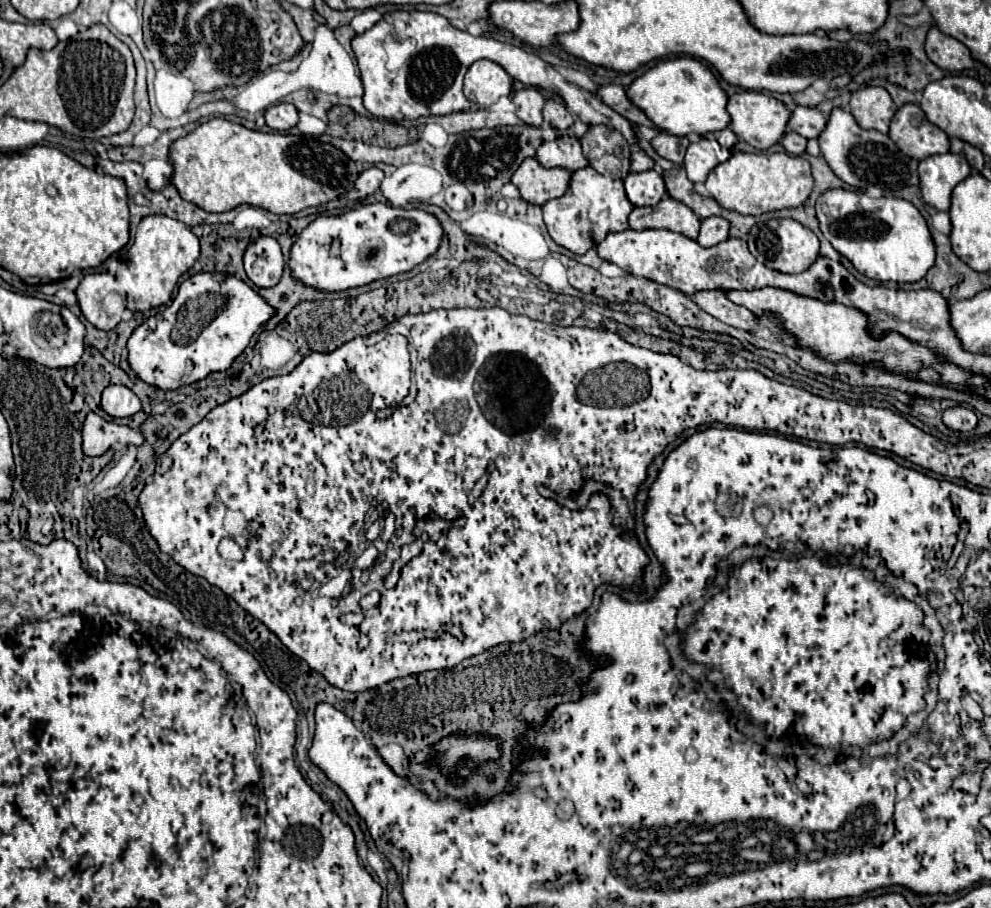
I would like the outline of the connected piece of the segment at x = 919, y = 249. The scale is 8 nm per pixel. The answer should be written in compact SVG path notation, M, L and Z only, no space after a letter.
M829 189L819 195L817 199L817 215L821 223L821 231L825 239L831 241L831 245L847 257L853 267L875 281L897 281L897 283L915 283L927 275L927 271L935 265L935 243L929 233L929 227L923 219L923 215L917 211L917 207L905 199L897 197L879 197L873 199L865 193L847 191L847 189Z

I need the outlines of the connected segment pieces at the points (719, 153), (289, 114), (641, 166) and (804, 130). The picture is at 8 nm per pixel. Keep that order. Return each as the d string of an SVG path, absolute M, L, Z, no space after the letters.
M701 139L699 143L691 143L683 161L683 167L687 171L687 177L693 183L703 183L707 175L721 163L725 161L725 153L719 147L715 139Z
M277 103L265 111L265 123L275 131L287 131L297 125L297 109L291 103Z
M631 147L631 171L633 173L641 173L641 171L649 171L653 169L655 161L639 147Z
M797 107L789 121L789 129L805 139L819 137L825 125L827 125L827 117L815 107Z

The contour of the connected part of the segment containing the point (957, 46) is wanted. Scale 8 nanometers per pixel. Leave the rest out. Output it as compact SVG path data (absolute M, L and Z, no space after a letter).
M937 27L929 29L925 51L929 59L945 71L963 71L975 65L971 51L961 41L941 33Z

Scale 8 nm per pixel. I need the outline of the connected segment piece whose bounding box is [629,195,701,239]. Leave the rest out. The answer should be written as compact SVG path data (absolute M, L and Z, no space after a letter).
M665 195L655 207L635 207L629 215L631 229L669 229L683 233L689 239L697 239L701 219L681 201Z

